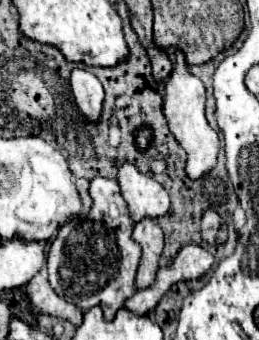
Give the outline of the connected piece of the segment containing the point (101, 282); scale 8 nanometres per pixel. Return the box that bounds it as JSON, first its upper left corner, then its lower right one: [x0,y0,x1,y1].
[48,178,140,320]

